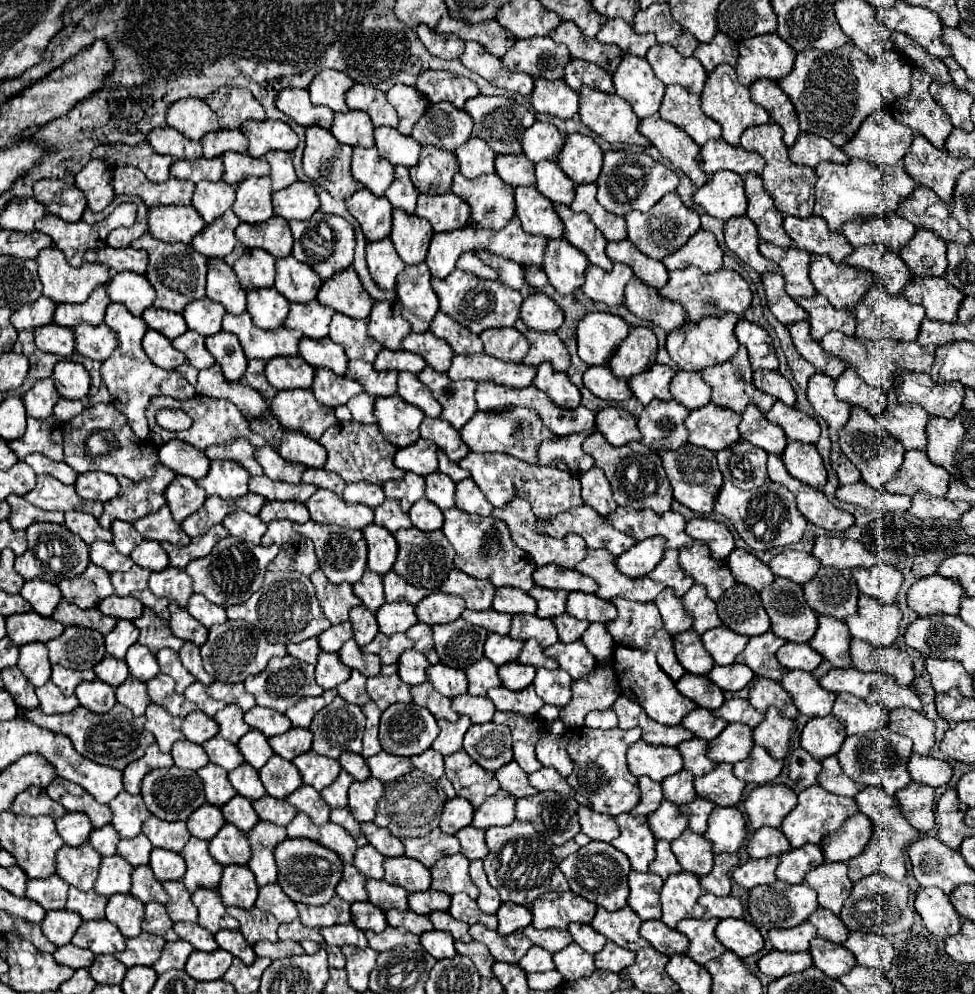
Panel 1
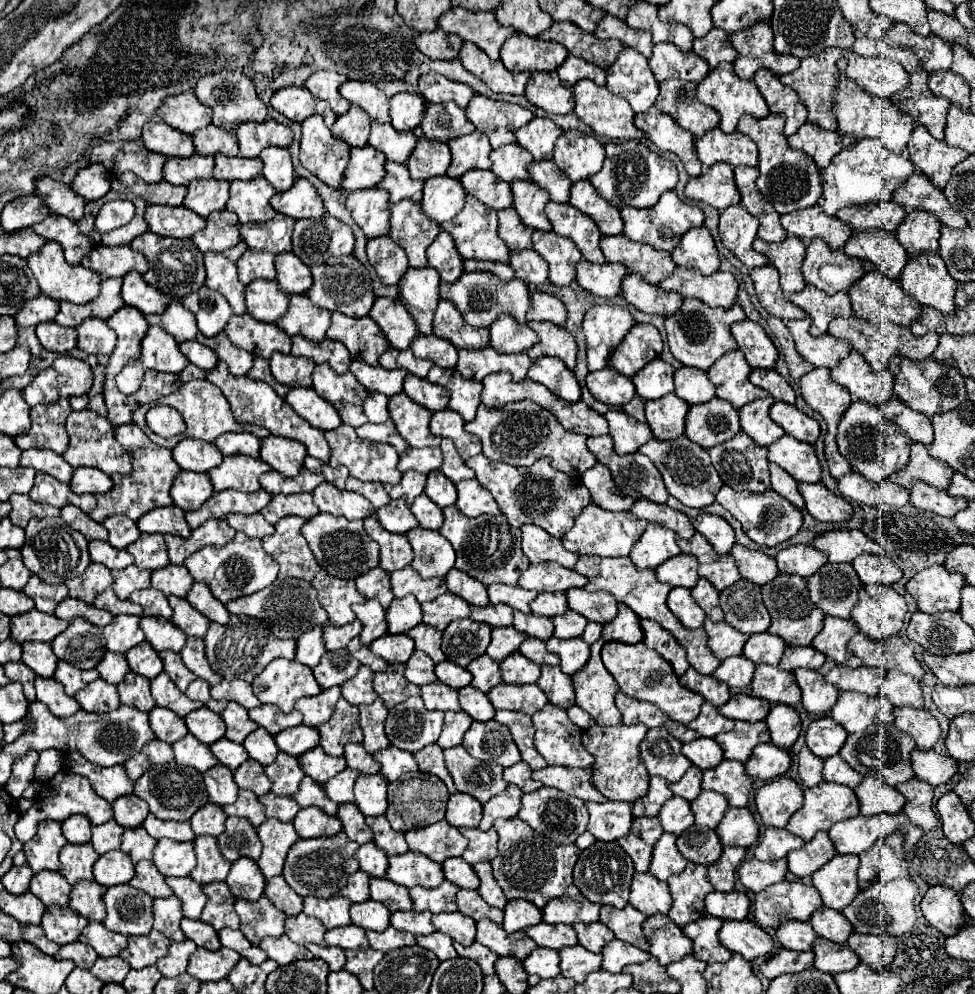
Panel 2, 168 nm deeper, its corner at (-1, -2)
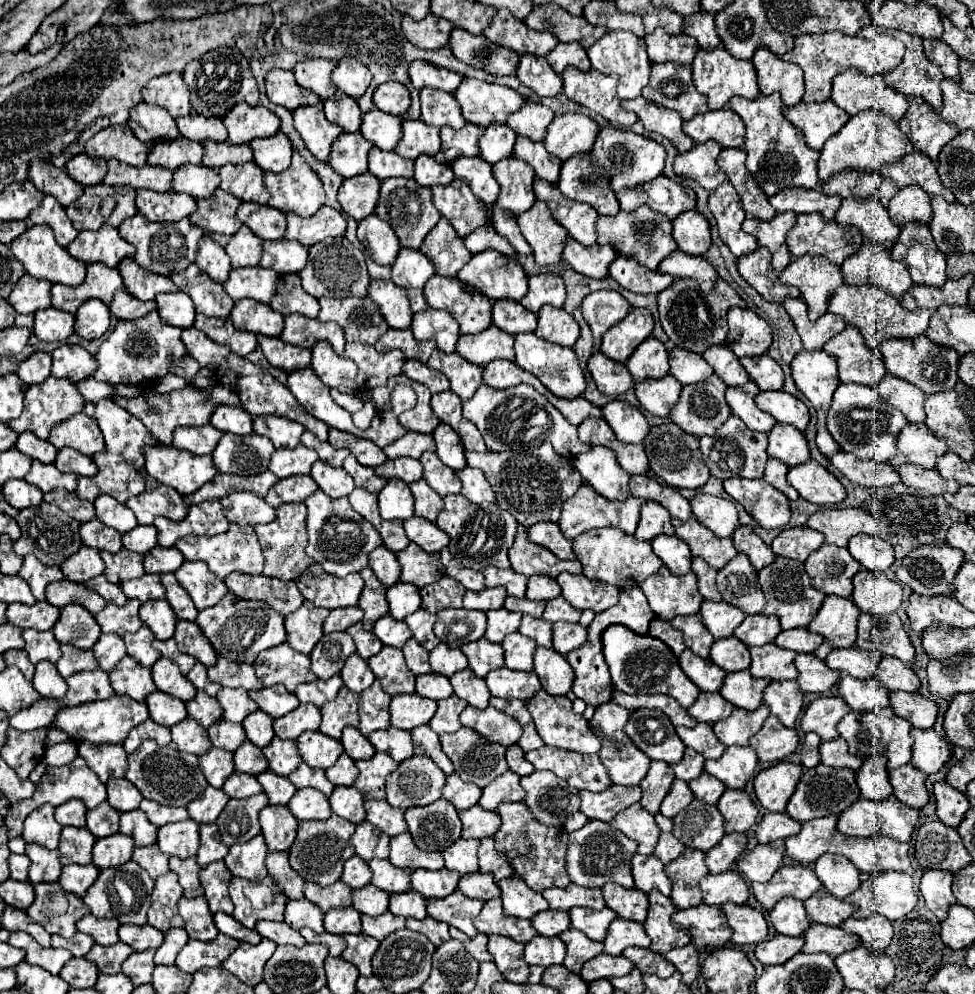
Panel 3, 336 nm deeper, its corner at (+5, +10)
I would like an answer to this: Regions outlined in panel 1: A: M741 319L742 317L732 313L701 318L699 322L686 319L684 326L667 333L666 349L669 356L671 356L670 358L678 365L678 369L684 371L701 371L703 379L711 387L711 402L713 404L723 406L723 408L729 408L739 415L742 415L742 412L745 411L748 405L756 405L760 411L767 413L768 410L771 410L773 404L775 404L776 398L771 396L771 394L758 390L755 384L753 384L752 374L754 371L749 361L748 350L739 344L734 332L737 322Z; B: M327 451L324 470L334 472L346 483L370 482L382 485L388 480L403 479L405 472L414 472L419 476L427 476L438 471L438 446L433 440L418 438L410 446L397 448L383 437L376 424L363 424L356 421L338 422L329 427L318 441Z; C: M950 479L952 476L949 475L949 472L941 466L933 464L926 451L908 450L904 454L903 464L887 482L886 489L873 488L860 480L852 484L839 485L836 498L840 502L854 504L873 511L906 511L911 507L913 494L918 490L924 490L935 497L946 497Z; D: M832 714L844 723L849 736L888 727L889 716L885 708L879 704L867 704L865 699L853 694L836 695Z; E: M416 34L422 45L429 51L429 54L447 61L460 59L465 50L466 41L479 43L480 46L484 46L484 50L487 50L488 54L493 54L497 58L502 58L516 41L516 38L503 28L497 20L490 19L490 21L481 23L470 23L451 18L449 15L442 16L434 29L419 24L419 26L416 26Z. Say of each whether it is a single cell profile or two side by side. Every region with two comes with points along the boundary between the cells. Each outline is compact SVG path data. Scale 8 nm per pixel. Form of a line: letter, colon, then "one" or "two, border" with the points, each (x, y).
A: two, border (739, 344), (735, 353), (725, 361), (708, 365), (700, 370)
B: two, border (397, 448), (393, 456), (393, 462), (405, 471)
C: two, border (886, 488), (889, 492), (906, 493), (912, 496)
D: one
E: two, border (434, 30), (440, 33), (455, 33), (465, 41)

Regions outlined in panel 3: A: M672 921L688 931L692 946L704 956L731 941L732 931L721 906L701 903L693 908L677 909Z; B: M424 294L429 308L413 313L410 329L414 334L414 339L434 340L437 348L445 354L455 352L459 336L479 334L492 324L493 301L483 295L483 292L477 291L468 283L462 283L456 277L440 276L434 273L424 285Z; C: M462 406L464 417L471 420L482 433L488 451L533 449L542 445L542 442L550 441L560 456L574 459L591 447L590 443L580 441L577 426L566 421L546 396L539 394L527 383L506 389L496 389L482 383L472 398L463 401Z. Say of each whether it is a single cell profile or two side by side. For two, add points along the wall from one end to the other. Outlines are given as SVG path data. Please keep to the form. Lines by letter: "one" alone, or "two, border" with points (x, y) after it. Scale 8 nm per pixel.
A: one
B: two, border (429, 307), (444, 309), (456, 322), (461, 334)
C: one

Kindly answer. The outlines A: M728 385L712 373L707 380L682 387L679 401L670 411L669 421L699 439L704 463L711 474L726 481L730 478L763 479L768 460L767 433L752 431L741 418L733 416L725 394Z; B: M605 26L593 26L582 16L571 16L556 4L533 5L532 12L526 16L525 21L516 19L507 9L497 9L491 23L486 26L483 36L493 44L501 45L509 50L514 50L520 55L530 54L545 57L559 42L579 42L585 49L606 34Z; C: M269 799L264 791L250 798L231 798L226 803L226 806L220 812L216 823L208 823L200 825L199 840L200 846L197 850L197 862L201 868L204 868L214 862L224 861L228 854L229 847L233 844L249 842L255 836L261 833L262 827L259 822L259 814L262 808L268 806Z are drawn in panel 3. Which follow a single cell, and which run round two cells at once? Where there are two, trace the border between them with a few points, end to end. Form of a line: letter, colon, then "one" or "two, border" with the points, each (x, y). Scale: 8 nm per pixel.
A: two, border (731, 414), (712, 434), (701, 435), (698, 438)
B: two, border (525, 21), (524, 23), (528, 27), (549, 31), (559, 41)
C: two, border (215, 823), (220, 839), (228, 847)

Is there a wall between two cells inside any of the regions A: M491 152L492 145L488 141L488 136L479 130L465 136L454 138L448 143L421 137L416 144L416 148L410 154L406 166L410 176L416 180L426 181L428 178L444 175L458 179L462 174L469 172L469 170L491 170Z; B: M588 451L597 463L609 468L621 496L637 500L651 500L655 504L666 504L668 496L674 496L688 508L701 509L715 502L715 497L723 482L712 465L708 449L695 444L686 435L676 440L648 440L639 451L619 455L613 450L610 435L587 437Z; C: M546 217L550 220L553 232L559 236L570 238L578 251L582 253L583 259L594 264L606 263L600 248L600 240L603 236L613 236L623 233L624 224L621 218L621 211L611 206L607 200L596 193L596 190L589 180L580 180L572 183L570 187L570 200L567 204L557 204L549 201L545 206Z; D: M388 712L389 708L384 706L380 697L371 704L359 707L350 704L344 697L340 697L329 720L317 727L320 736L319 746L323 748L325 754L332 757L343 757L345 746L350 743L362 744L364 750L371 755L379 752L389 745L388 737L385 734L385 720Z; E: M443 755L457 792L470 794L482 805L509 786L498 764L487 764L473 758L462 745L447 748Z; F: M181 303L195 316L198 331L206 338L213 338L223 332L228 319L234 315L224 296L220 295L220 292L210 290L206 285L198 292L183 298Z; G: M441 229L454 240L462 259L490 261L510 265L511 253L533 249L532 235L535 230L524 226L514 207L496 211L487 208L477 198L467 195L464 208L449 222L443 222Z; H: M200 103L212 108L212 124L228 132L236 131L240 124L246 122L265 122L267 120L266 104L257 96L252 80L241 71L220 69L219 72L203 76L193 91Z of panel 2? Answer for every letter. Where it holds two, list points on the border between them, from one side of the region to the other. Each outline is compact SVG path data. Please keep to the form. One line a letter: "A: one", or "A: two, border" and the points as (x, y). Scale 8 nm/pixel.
A: two, border (447, 143), (450, 151), (447, 174)
B: two, border (638, 451), (643, 453), (658, 469), (666, 489), (671, 494)
C: two, border (569, 204), (585, 213), (603, 235)
D: two, border (359, 707), (358, 721), (362, 731), (361, 743)
E: one
F: one
G: two, border (497, 211), (497, 235), (511, 252)
H: one

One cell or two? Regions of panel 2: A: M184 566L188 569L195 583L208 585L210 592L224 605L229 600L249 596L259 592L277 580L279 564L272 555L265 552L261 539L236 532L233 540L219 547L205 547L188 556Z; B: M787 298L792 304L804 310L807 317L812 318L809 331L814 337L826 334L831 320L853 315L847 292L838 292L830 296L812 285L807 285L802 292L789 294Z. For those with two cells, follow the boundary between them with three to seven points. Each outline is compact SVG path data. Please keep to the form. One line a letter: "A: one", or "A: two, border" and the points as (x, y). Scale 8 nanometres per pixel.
A: one
B: one

